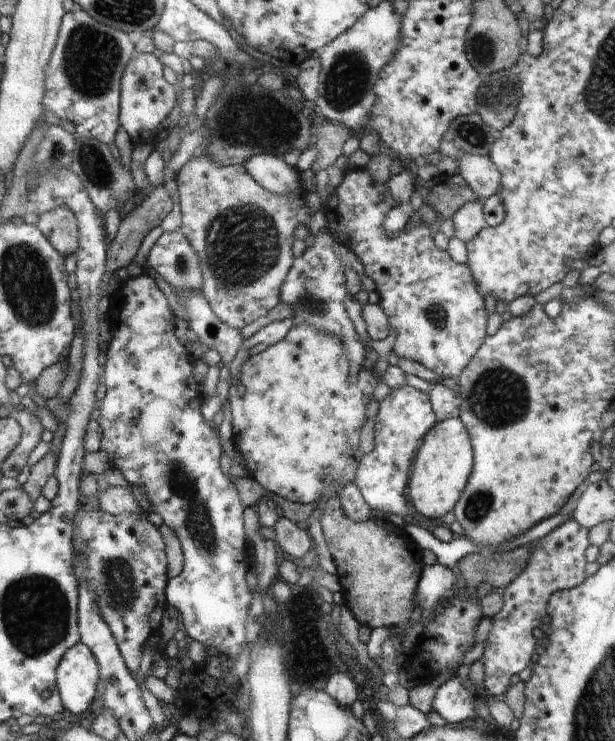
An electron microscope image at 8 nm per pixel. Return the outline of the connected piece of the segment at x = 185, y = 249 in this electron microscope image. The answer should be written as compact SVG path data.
M181 231L164 233L153 246L147 266L154 268L180 291L200 291L204 274L200 257Z

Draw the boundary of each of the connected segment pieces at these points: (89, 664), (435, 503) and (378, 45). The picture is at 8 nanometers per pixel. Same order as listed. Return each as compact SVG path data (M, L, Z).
M82 642L66 654L58 668L59 692L66 708L75 714L84 714L93 706L101 682L97 657Z
M457 416L446 421L439 421L424 436L422 446L414 460L414 470L412 470L410 482L408 482L410 502L414 504L416 511L432 520L438 520L446 512L450 512L468 483L472 466L473 451L469 435L462 422Z
M381 1L376 7L370 7L348 31L326 44L322 53L318 54L321 70L313 102L329 122L344 125L350 130L368 126L376 102L373 87L381 69L392 61L397 52L401 20L401 15L393 13L391 2Z

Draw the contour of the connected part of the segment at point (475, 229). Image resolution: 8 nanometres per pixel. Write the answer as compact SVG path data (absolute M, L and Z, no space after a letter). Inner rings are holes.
M483 200L468 202L463 205L454 215L452 220L455 238L464 243L474 239L483 229L487 228L483 218Z

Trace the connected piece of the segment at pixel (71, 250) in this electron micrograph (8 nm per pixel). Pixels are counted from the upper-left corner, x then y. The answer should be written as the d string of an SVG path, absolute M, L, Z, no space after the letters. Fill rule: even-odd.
M67 205L42 213L39 228L49 237L52 245L64 258L76 256L81 248L79 217Z

